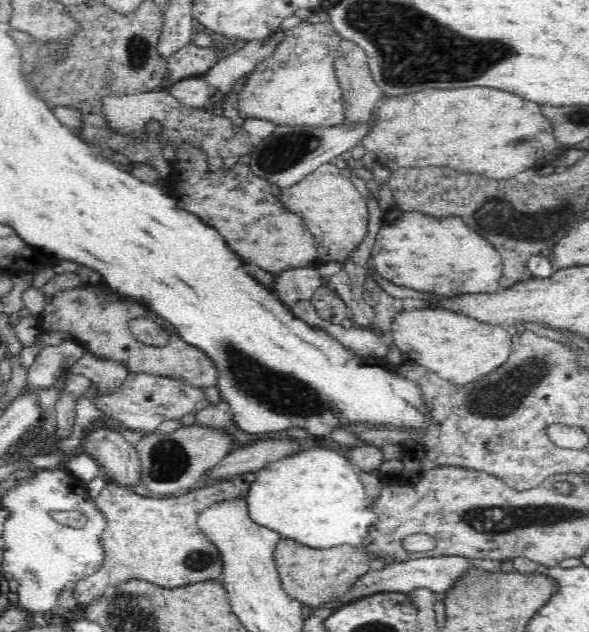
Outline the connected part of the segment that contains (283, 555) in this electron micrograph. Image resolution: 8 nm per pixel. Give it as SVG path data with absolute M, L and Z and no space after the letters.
M292 539L280 541L274 551L274 561L279 572L284 591L296 601L308 607L318 608L332 605L344 593L371 571L372 555L363 547L330 547L316 549L300 543L292 543Z

